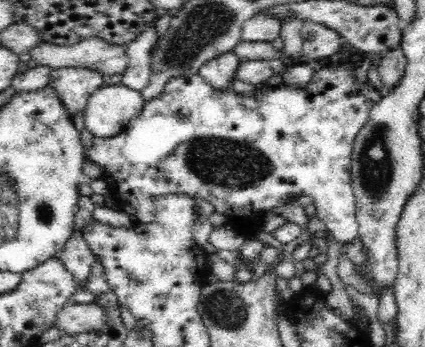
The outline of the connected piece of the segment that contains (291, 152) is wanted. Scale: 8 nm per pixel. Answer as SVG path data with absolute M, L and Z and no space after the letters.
M352 58L348 62L321 67L321 69L313 73L309 84L305 88L288 87L285 84L271 87L265 84L263 88L257 88L254 95L241 95L233 91L233 89L219 91L209 85L200 74L170 78L163 92L146 102L141 114L132 118L121 134L111 138L95 137L90 149L85 152L85 158L89 163L101 165L102 179L107 183L110 193L118 194L123 203L128 203L135 208L138 223L148 224L155 221L155 203L160 197L179 194L193 199L209 200L215 206L216 213L221 214L226 219L227 226L243 236L245 240L253 240L253 234L261 228L263 216L274 208L280 209L282 206L289 204L293 198L309 196L313 198L318 218L326 225L325 230L331 233L338 243L349 243L358 238L359 227L356 220L357 204L352 188L351 154L353 154L353 142L355 142L355 136L359 134L359 130L363 128L363 125L368 120L371 107L377 104L377 101L381 100L381 97L385 95L384 92L377 91L377 88L374 88L369 81L364 83L355 81L355 68L357 68L358 63L358 59Z

